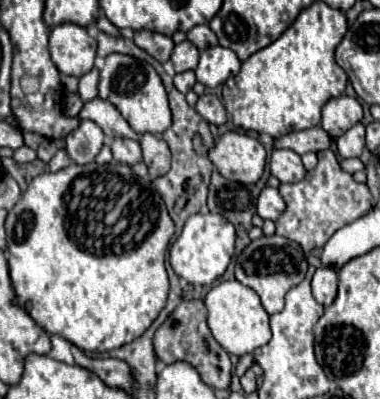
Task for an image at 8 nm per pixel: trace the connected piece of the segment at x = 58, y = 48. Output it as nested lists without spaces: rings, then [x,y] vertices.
[[[61,23],[51,29],[49,53],[55,67],[63,75],[81,77],[93,69],[97,55],[97,41],[85,27],[75,23]]]

